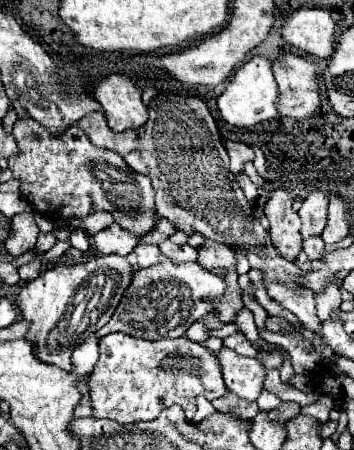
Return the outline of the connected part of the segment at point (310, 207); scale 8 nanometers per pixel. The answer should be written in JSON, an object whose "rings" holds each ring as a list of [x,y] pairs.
{"rings":[[[320,190],[310,192],[298,214],[302,218],[302,230],[300,230],[302,238],[306,240],[310,236],[320,236],[326,226],[326,214],[328,214],[326,194]]]}

